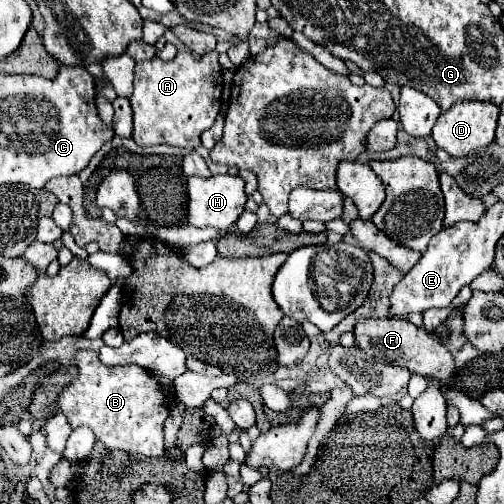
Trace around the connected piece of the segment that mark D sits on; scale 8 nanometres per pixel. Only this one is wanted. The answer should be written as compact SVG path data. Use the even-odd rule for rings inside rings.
M459 101L457 105L453 105L449 111L441 113L441 117L437 119L435 127L433 127L433 141L445 149L449 155L453 157L461 157L467 155L473 149L479 147L487 147L493 137L495 137L495 125L497 125L497 117L499 117L499 107L493 103L483 103L483 101Z

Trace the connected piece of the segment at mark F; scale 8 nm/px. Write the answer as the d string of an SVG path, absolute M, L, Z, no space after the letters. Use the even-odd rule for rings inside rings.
M387 317L387 319L359 319L355 327L355 341L357 347L369 353L373 359L407 367L411 373L417 373L427 379L435 379L441 385L451 385L453 381L453 371L455 371L455 361L453 355L447 351L447 347L441 343L439 337L431 335L429 331L415 327L407 319L397 319L397 317Z

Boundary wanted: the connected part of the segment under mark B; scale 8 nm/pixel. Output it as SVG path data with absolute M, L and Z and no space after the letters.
M93 351L77 353L79 377L59 395L57 411L65 413L75 427L89 427L107 449L123 449L147 457L163 455L163 423L174 399L163 391L153 375L137 365L107 367Z

